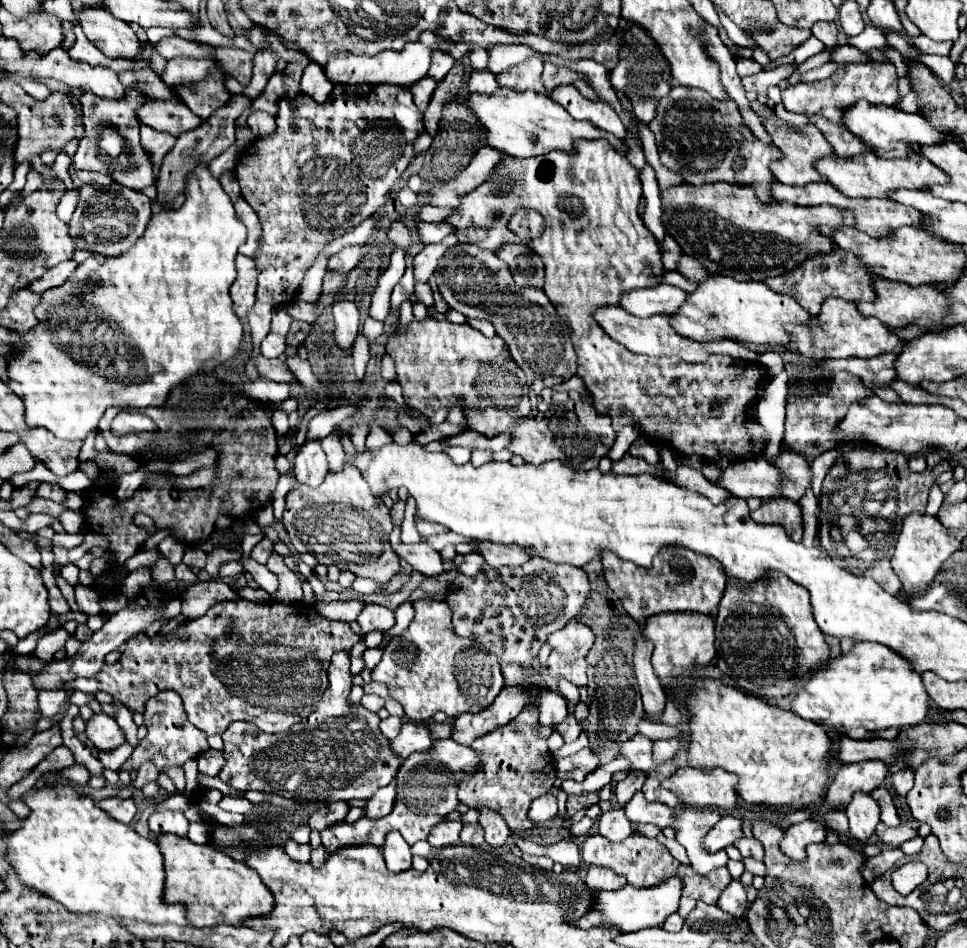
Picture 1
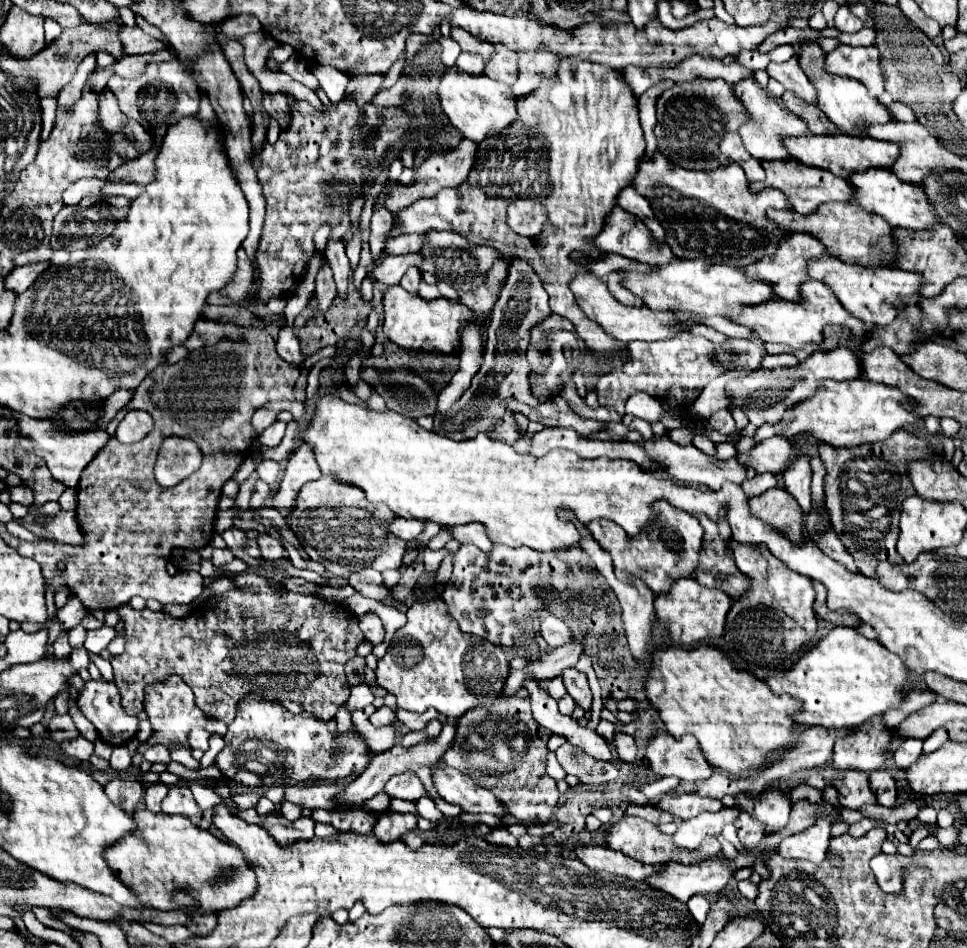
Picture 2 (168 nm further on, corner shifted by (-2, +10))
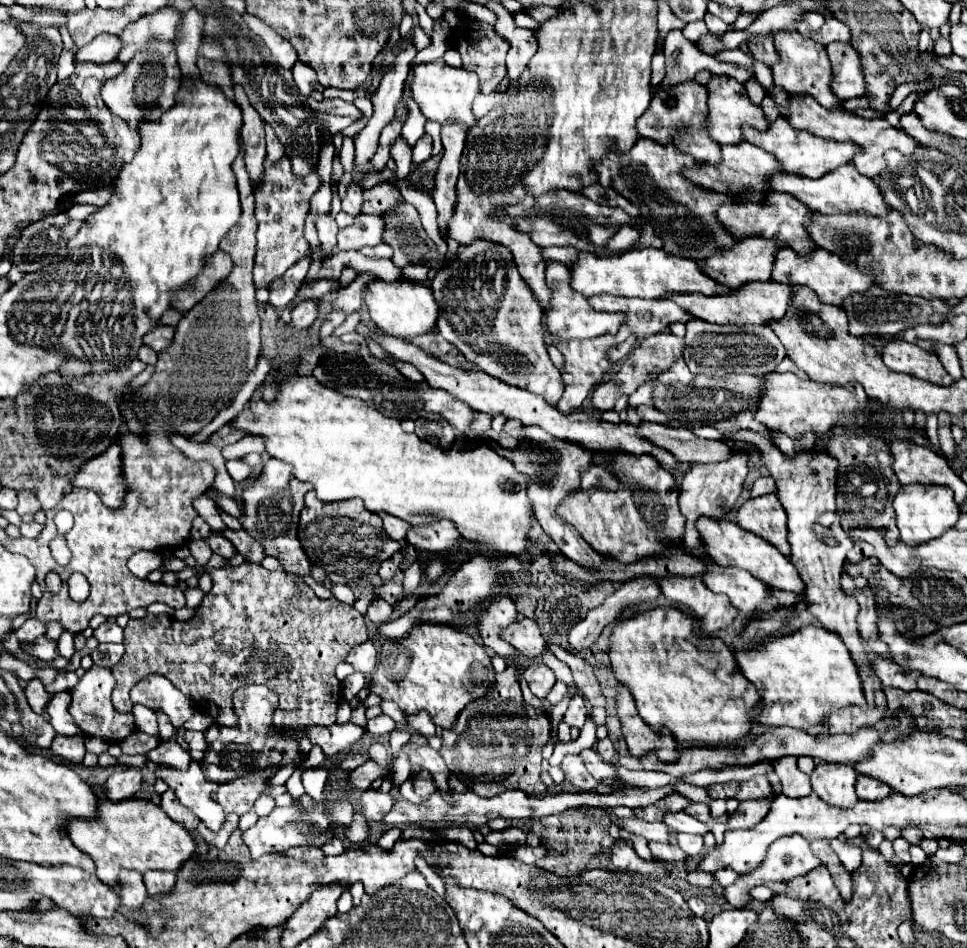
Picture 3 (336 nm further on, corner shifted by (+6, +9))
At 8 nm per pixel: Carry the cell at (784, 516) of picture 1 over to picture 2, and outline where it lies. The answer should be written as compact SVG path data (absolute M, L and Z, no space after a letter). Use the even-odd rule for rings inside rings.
M782 487L768 489L766 493L752 497L748 505L754 517L786 535L794 545L802 543L804 513L796 499L792 499L792 495L786 489Z

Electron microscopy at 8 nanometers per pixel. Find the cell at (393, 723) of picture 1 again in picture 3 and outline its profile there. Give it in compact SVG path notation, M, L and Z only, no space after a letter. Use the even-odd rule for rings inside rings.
M380 714L380 716L372 718L372 720L368 720L366 730L368 730L370 734L374 734L374 736L390 734L390 732L394 730L394 720L392 720L390 716L386 716L386 714Z

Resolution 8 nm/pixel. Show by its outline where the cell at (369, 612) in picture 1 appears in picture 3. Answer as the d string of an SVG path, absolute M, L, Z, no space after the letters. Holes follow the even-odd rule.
M366 640L360 646L354 646L346 656L346 662L350 662L358 672L364 672L364 674L370 674L374 670L376 660L378 660L378 652L372 640Z

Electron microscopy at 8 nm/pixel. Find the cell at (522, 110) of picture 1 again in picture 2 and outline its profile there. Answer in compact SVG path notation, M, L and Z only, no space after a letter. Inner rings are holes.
M456 65L446 67L438 85L438 99L444 113L450 119L450 125L464 137L474 143L480 143L490 129L504 129L516 121L516 99L504 83L496 83L486 75L468 75Z

